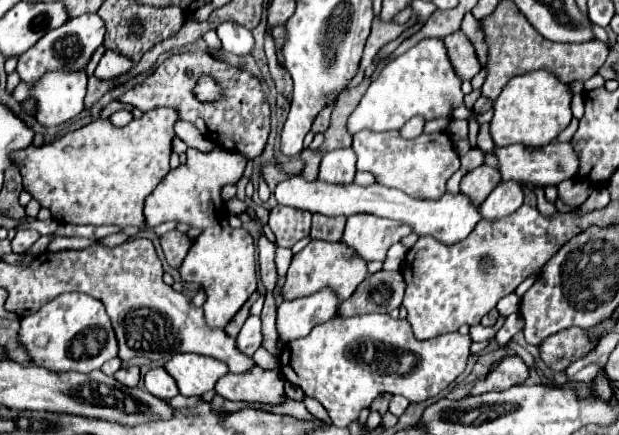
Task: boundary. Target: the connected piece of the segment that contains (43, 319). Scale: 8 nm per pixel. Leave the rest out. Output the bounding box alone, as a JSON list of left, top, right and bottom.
[18,293,118,373]

